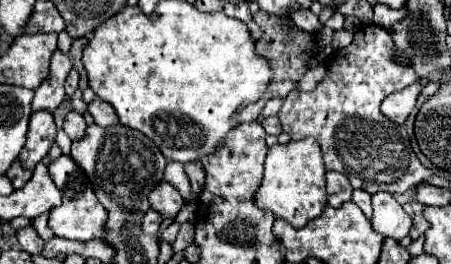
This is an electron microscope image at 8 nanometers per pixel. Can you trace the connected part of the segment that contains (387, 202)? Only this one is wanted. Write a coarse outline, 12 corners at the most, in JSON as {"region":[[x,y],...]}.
{"region":[[386,191],[372,195],[372,227],[400,241],[410,215]]}

